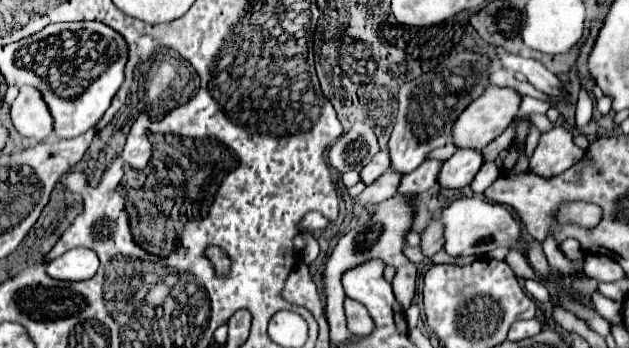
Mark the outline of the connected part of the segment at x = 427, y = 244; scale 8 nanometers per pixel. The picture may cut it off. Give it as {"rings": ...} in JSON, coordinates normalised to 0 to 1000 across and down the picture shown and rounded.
{"rings":[[[688,629],[669,670],[669,681],[669,716],[676,739],[688,739],[695,721],[704,716],[704,641],[698,641],[698,629]]]}

